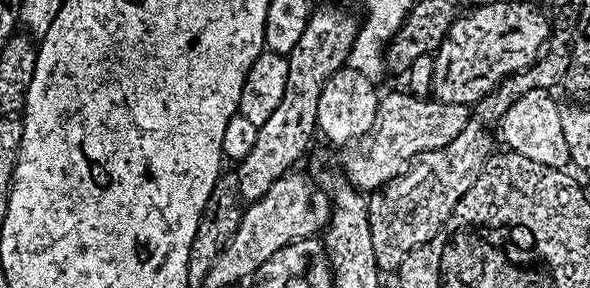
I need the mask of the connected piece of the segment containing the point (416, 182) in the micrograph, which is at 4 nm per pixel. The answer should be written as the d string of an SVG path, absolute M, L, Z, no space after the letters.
M555 21L539 58L519 74L508 75L495 90L488 92L488 96L475 102L468 124L464 124L456 140L444 144L444 148L439 150L422 153L401 174L367 197L372 252L376 256L379 271L397 272L417 246L423 246L436 236L464 193L472 188L472 184L476 184L482 165L495 153L496 146L490 129L493 126L495 129L501 123L502 114L508 112L508 108L512 108L512 104L516 104L524 92L550 90L565 79L571 45L571 27Z

